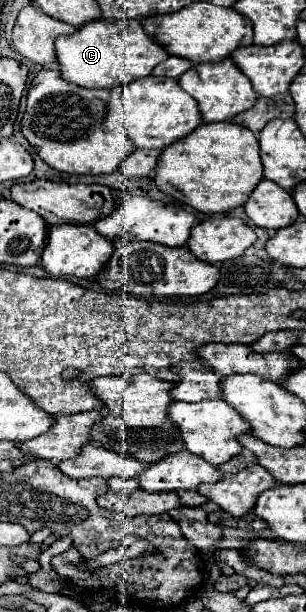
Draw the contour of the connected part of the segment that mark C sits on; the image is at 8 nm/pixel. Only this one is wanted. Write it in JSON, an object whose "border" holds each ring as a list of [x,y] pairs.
{"border":[[[106,19],[93,20],[69,36],[59,36],[55,42],[55,54],[61,78],[81,88],[127,86],[133,80],[149,76],[151,70],[169,56],[163,46],[143,32],[139,20]]]}

